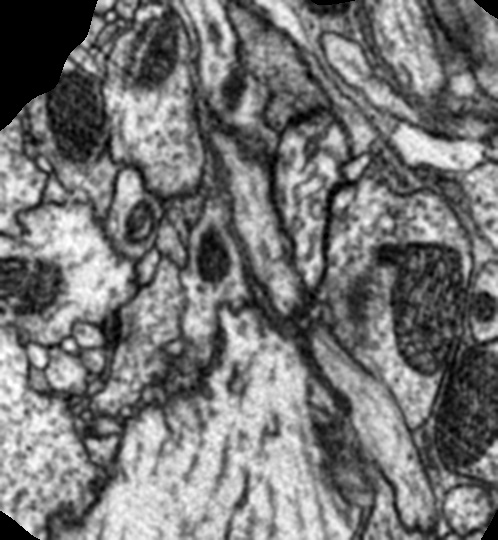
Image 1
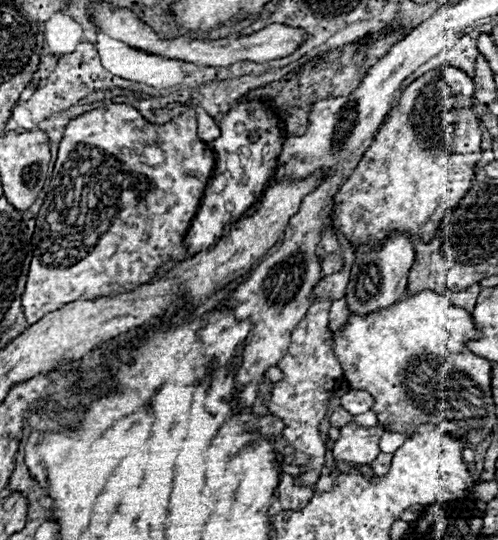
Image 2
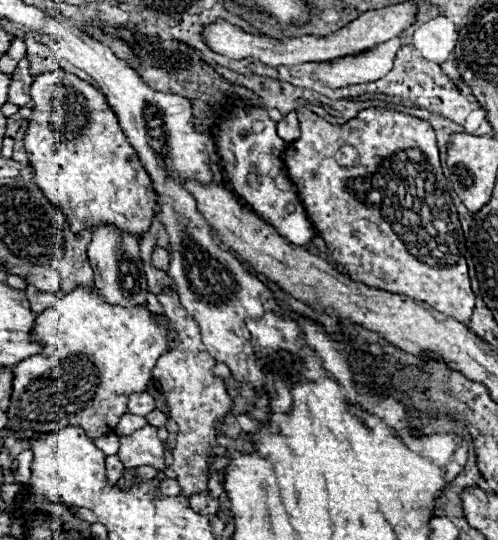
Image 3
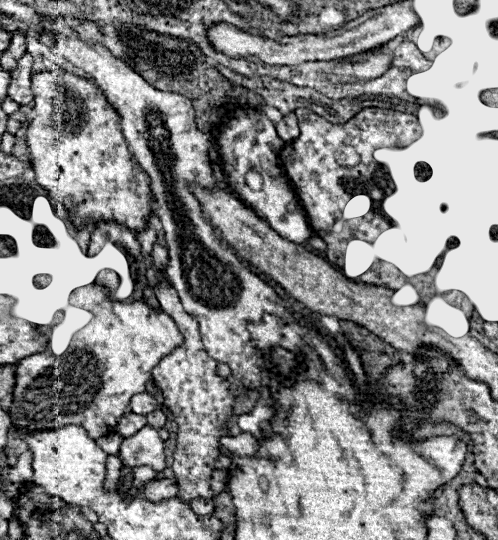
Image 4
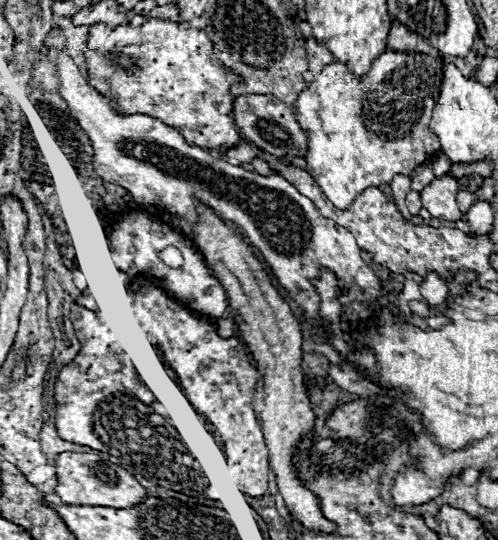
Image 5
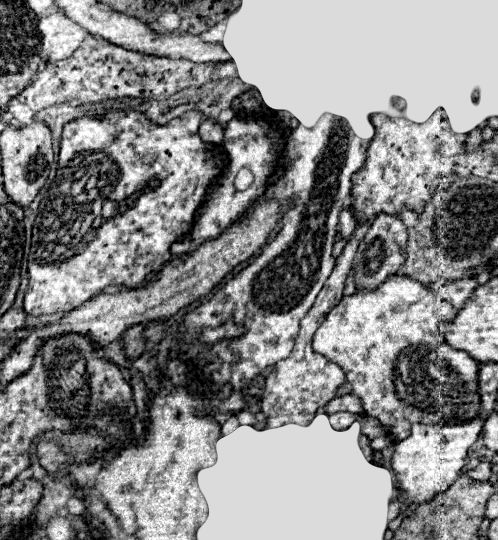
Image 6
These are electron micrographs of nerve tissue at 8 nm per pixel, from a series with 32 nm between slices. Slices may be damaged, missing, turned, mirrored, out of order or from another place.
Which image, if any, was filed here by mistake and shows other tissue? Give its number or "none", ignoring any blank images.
none

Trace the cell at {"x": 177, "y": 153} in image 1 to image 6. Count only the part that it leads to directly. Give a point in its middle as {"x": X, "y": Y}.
{"x": 418, "y": 131}

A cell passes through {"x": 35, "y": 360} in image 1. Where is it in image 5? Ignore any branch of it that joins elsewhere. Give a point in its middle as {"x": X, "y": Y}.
{"x": 441, "y": 165}

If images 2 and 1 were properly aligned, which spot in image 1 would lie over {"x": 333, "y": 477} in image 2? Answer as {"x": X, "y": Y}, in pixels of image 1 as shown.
{"x": 74, "y": 416}

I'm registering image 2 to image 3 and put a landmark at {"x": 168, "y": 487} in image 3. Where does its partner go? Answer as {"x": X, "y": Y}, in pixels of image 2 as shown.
{"x": 329, "y": 483}

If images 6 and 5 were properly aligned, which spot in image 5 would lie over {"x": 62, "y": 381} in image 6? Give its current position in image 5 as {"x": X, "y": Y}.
{"x": 333, "y": 463}

